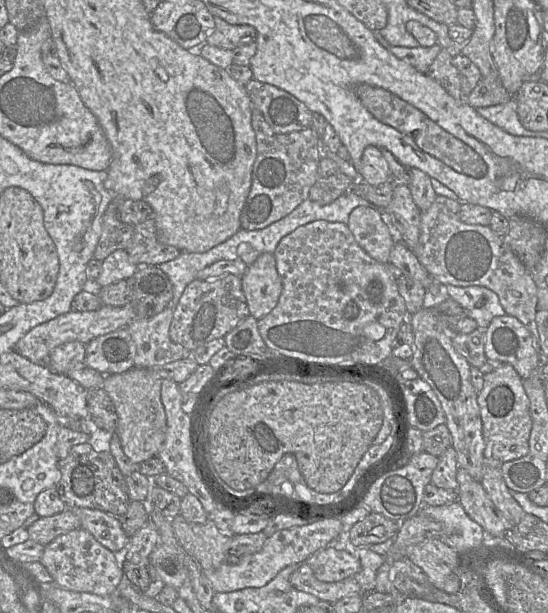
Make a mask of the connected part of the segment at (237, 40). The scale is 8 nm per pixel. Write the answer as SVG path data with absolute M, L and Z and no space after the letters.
M214 16L215 26L209 33L206 43L233 50L234 48L252 43L257 36L256 29L247 24L233 25L219 16Z

